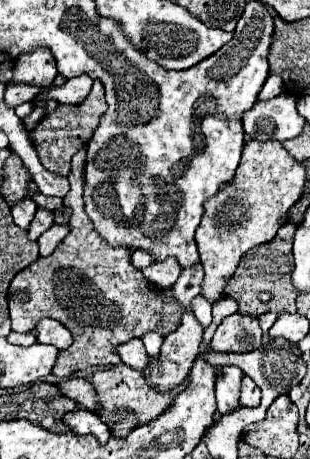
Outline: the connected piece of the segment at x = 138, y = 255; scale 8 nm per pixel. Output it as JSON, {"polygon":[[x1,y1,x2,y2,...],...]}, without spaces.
{"polygon":[[134,250,132,254,132,264,138,268,138,270,142,270,142,268,146,268,148,264,152,262,152,256,148,254,148,252,144,252,144,250]]}

